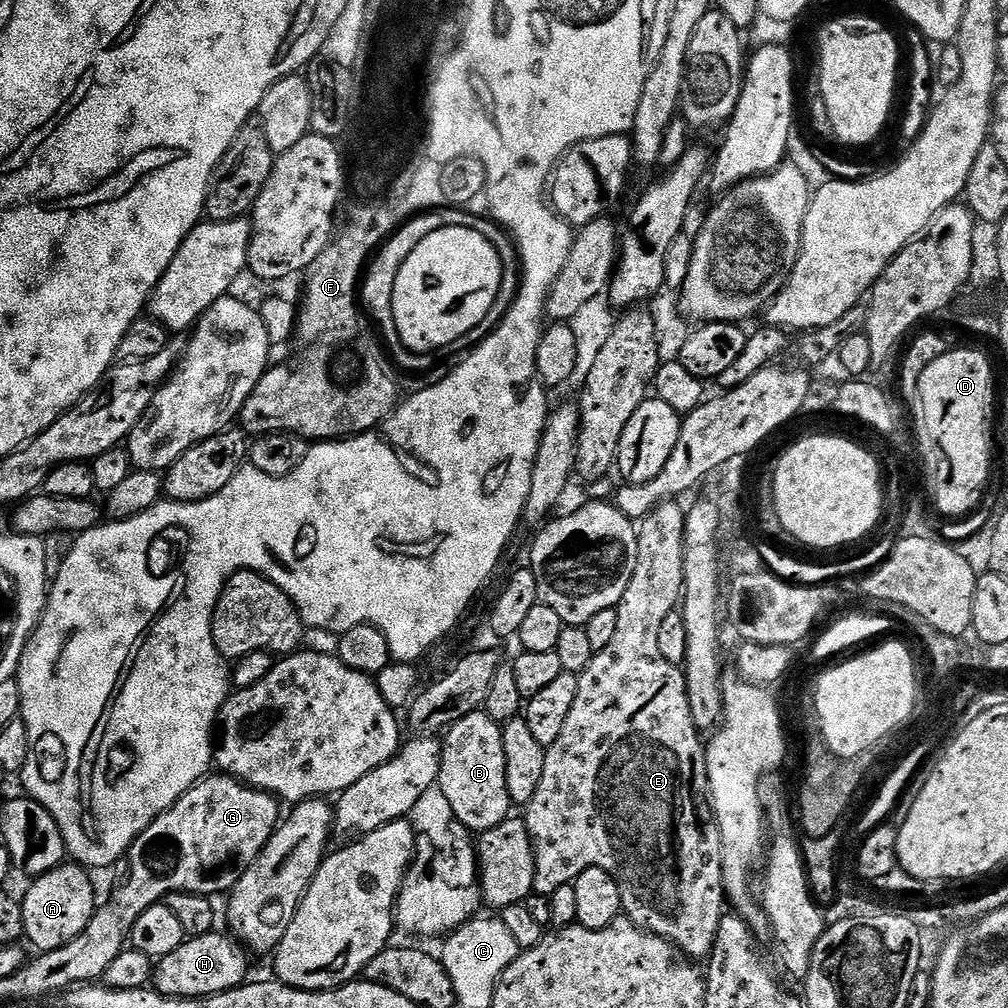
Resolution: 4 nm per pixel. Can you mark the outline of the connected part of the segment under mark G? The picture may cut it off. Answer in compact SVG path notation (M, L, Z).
M209 775L137 838L130 852L130 864L136 867L136 872L152 876L152 884L148 884L148 888L152 888L152 896L158 896L162 901L171 892L190 892L207 897L211 897L212 892L227 893L239 881L241 873L259 858L281 823L279 807L276 797L269 796L267 792L250 788L230 776Z

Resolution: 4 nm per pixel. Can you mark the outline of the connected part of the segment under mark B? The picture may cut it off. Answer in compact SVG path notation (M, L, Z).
M483 710L465 712L447 729L448 737L442 740L438 792L440 788L448 803L447 811L454 817L455 823L472 834L488 832L509 819L508 807L514 804L508 792L501 729L501 725Z

